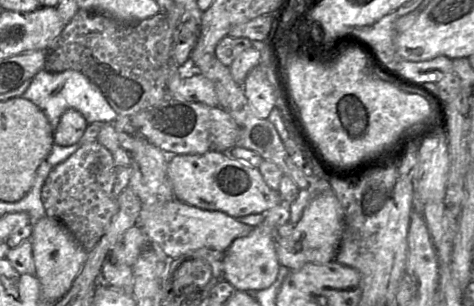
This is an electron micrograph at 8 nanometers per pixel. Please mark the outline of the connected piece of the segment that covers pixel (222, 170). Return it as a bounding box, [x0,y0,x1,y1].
[167,152,283,218]

